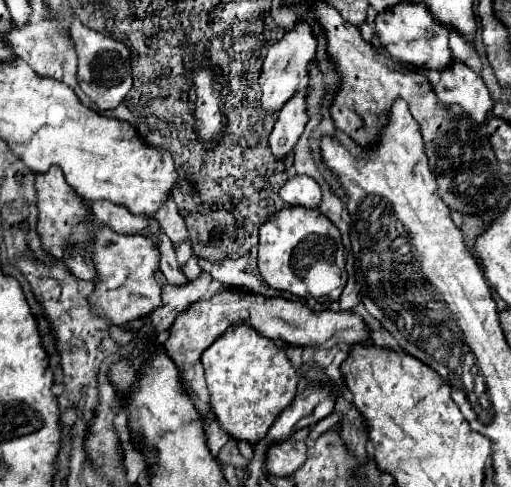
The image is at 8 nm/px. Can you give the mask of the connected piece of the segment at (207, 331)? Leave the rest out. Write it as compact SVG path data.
M226 291L218 293L208 301L196 301L192 303L182 315L176 317L174 325L170 327L170 339L164 343L166 353L174 363L178 363L182 371L182 381L186 391L192 397L192 403L196 405L198 413L204 413L210 409L208 403L208 391L206 391L206 381L204 381L204 367L200 361L200 355L206 351L212 341L216 341L228 325L236 325L250 319L250 325L258 329L262 335L270 339L278 339L290 345L312 345L312 347L322 347L322 349L332 349L336 343L362 343L368 333L366 325L360 315L350 313L350 311L310 311L306 305L298 301L288 301L282 297L262 297L256 293L238 293L238 291Z

